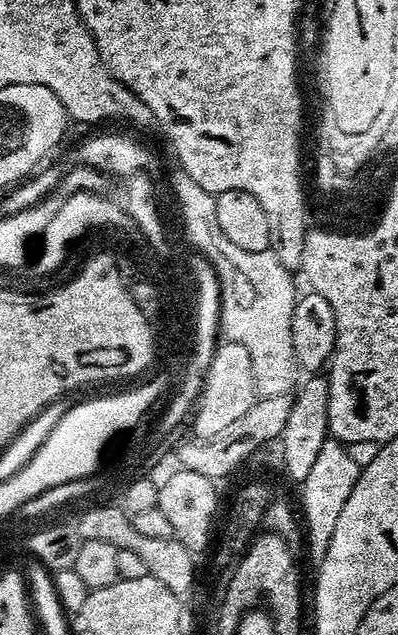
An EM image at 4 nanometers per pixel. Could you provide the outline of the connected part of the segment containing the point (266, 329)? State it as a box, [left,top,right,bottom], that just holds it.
[171,168,301,393]

